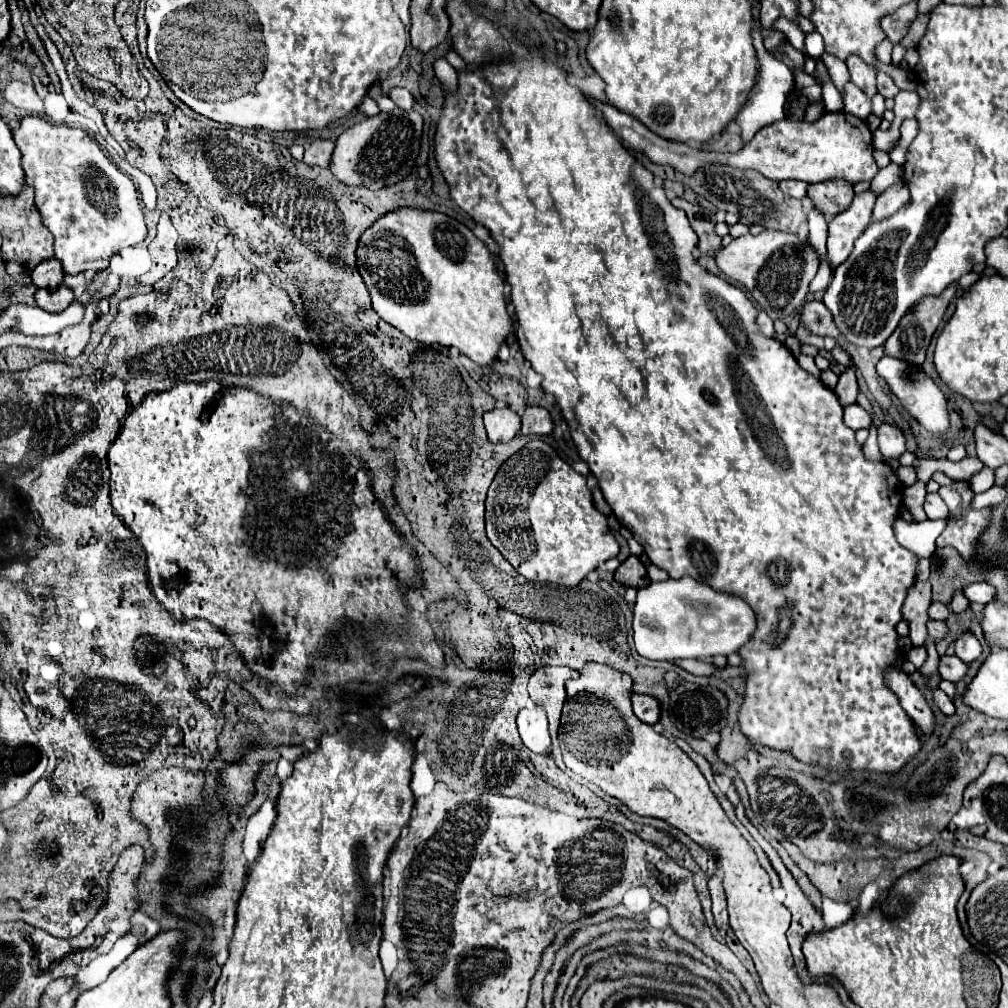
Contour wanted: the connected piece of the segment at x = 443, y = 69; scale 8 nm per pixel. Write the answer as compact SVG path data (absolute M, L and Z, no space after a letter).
M444 58L435 61L434 70L440 84L445 87L445 91L448 91L448 93L455 93L458 87L457 70Z

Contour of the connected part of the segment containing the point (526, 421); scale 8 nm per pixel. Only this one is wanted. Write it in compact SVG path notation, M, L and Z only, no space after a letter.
M528 407L522 415L522 435L548 435L552 427L550 413L544 407Z

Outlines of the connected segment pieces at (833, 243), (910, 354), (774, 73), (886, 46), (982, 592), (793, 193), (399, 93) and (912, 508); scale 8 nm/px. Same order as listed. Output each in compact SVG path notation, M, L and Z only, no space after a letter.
M872 191L856 195L852 205L828 223L826 259L828 259L832 271L848 259L848 255L852 253L856 237L860 237L866 231L866 227L870 225L874 201L876 201L876 197Z
M952 283L952 287L946 287L940 295L928 295L928 299L916 303L916 307L912 307L912 311L908 311L904 315L904 319L900 321L900 327L896 327L896 331L892 333L892 339L888 339L888 343L884 343L884 347L886 347L884 353L910 361L910 363L916 363L916 365L922 365L924 357L926 357L926 349L932 341L932 335L936 333L938 325L942 323L944 313L950 305L950 299L956 295L956 291L958 291L958 283Z
M755 22L753 24L752 37L760 64L760 73L758 73L758 83L756 83L754 95L750 97L748 105L746 105L746 107L738 113L738 117L736 117L738 125L742 127L742 141L744 141L744 143L748 143L748 141L752 140L754 135L756 135L764 125L770 125L772 121L785 118L784 101L787 100L788 93L794 89L794 75L792 75L792 71L790 71L784 63L776 61L766 50L760 33L759 23Z
M884 39L878 47L876 47L876 55L878 55L878 59L882 61L882 63L890 64L892 54L892 43L888 41L888 39Z
M966 583L962 587L962 591L964 591L964 595L966 595L966 599L970 603L986 605L986 603L990 603L994 599L994 589L988 583Z
M780 181L778 185L790 197L796 197L796 199L804 199L806 197L806 187L808 185L804 181Z
M392 87L390 93L388 93L388 97L390 97L400 109L404 109L404 111L410 111L410 109L412 109L414 97L410 95L408 89L404 89L404 87Z
M917 481L914 485L903 489L903 503L906 503L912 519L918 521L918 523L926 519L926 513L923 510L923 502L926 494L926 484L921 481Z

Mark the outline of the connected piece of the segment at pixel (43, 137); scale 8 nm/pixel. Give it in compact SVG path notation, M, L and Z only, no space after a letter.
M28 115L28 117L24 117L24 119L20 121L20 127L12 131L12 135L14 135L14 141L16 141L18 149L22 151L22 169L26 171L26 177L32 181L32 185L34 185L34 189L36 189L36 205L38 205L38 211L40 211L40 215L42 215L42 221L44 221L44 225L50 229L50 233L54 235L56 259L62 263L64 273L76 275L76 273L88 271L88 269L92 269L92 271L102 271L102 269L108 267L110 257L116 255L122 247L130 247L130 245L136 245L136 243L144 241L144 237L146 237L146 223L144 223L144 215L142 215L140 205L138 205L138 197L136 197L136 187L134 187L134 183L132 183L114 163L110 163L110 159L104 155L104 151L102 151L82 129L72 129L72 127L66 127L66 125L52 125L52 123L44 121L42 117L32 117L32 115Z

